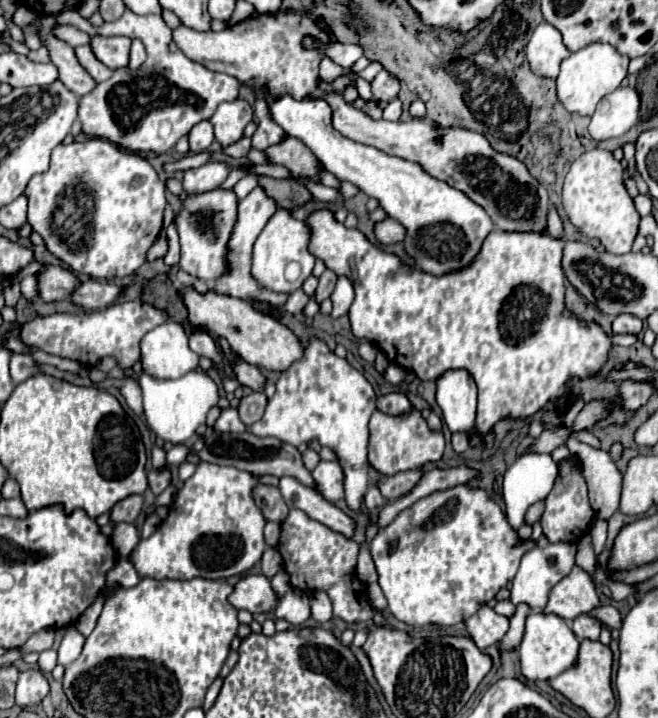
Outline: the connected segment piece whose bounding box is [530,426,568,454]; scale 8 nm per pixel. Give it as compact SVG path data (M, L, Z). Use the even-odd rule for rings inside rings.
M562 426L558 428L556 432L550 432L550 430L544 430L542 436L536 440L536 444L530 448L530 452L552 452L556 446L564 444L568 438L568 430Z

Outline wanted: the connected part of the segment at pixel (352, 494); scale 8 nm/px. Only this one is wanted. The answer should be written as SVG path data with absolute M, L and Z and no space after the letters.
M310 336L306 346L304 346L304 354L300 360L296 360L288 370L284 370L276 382L276 394L274 398L268 402L268 408L262 416L262 420L258 420L256 424L250 426L250 432L254 432L256 436L274 436L286 444L292 446L300 446L310 442L312 438L320 442L320 446L328 446L334 454L338 464L344 470L344 494L346 494L346 504L352 512L362 514L362 500L364 494L368 490L370 484L370 464L368 464L368 422L372 412L376 410L376 394L374 388L370 386L370 382L348 364L346 358L338 358L324 340Z

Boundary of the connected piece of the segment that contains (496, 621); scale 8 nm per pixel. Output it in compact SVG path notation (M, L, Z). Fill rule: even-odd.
M482 606L478 614L474 614L470 620L466 620L466 628L470 638L480 650L486 650L492 644L498 644L502 636L508 632L508 618L502 614L496 614L492 608Z

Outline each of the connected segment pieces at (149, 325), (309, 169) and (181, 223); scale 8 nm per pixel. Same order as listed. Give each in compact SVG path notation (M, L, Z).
M122 302L122 304L112 304L98 312L82 312L82 314L66 312L66 314L36 316L34 320L24 322L20 326L20 340L30 348L38 348L42 352L60 358L70 358L86 368L94 368L98 360L104 356L116 356L118 364L130 368L140 360L142 336L166 320L168 316L150 304Z
M286 136L280 144L274 144L264 150L268 162L282 164L290 170L292 178L310 178L320 184L320 172L324 172L322 162L294 136Z
M214 188L202 194L186 194L180 202L180 212L174 216L174 224L180 236L180 268L194 278L212 284L212 278L220 278L228 272L228 252L234 224L238 218L238 198L234 190Z

